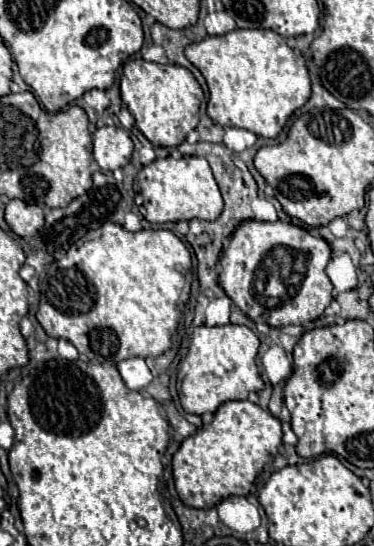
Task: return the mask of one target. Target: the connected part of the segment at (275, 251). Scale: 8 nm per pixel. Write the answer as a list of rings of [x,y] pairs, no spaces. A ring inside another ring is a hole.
[[[246,220],[232,234],[220,260],[220,286],[232,298],[232,302],[252,320],[264,316],[272,328],[302,324],[306,320],[320,318],[332,302],[334,286],[324,272],[330,256],[330,244],[320,236],[312,236],[304,228],[280,220]],[[276,276],[280,276],[282,294],[274,294],[268,288],[270,280],[274,280]]]

